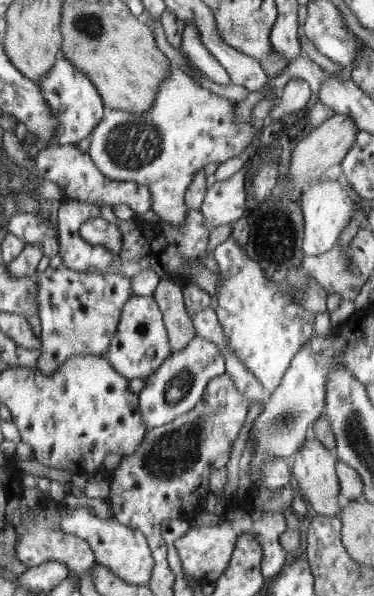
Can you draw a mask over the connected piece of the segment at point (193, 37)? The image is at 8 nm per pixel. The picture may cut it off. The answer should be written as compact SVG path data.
M193 23L185 24L180 50L194 63L194 66L197 66L203 74L217 84L228 85L231 83L229 72L203 45L199 31Z

